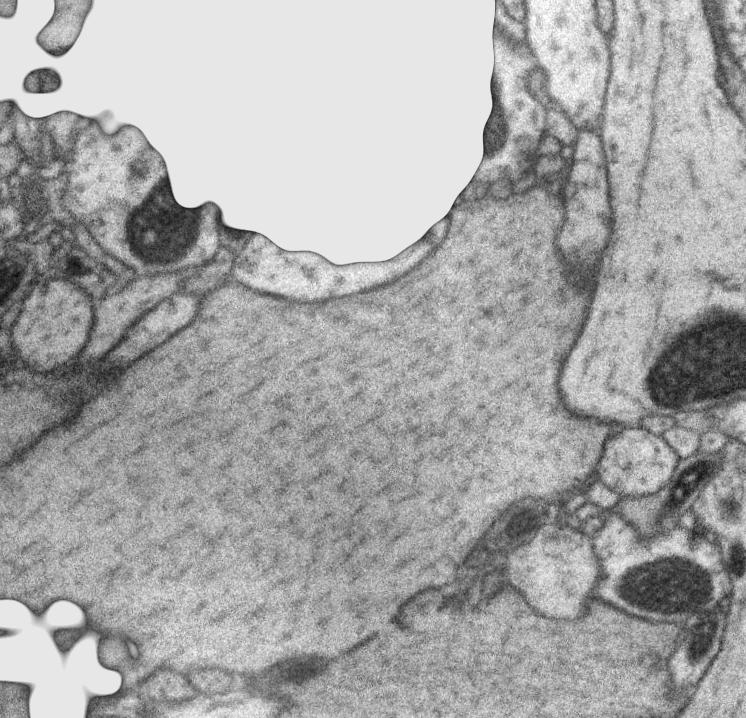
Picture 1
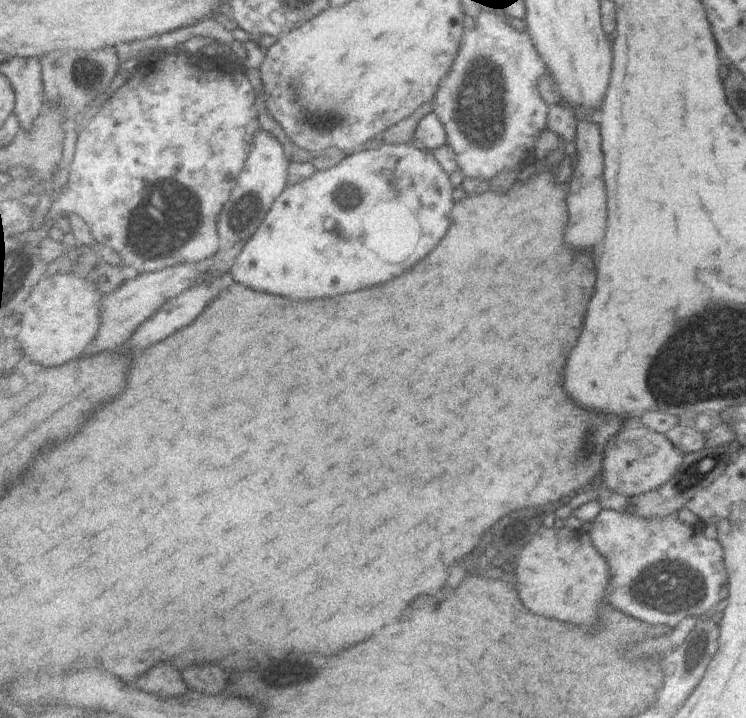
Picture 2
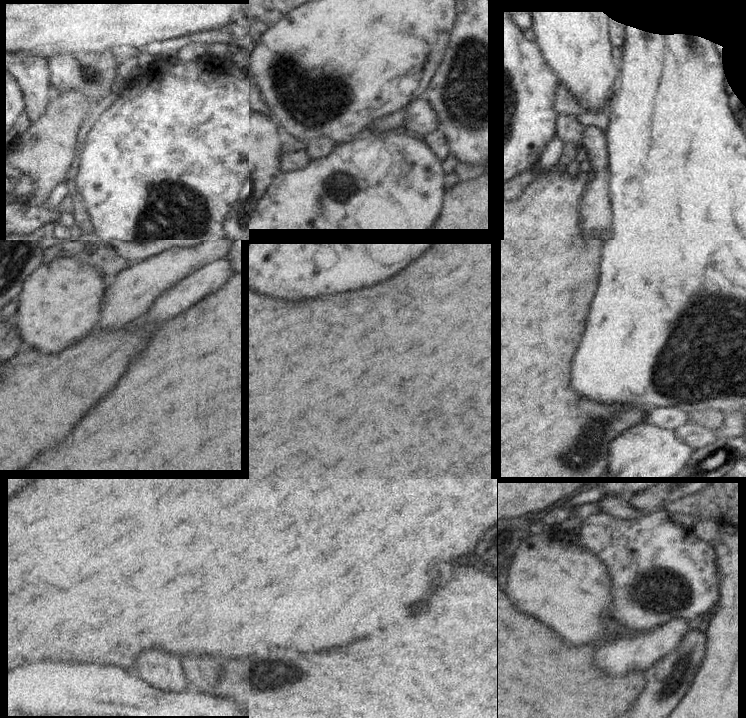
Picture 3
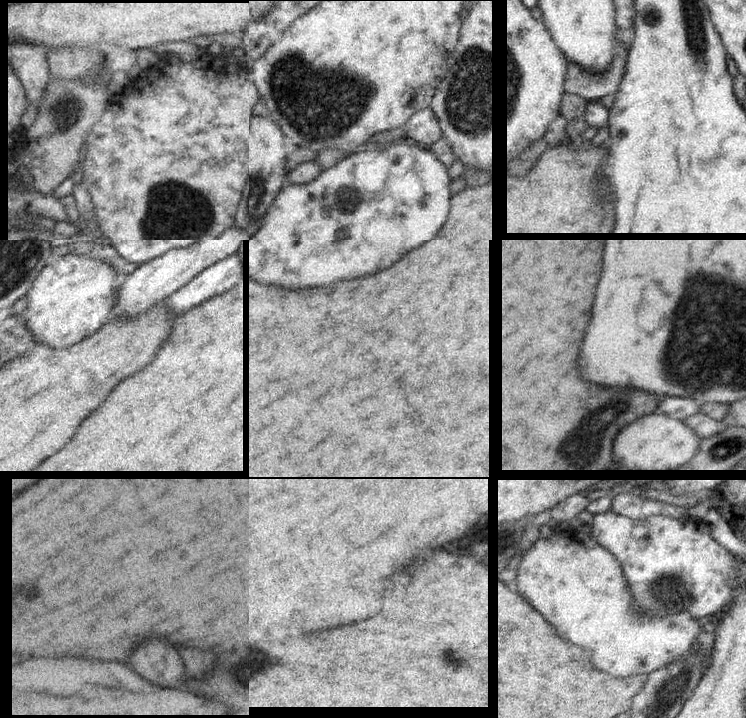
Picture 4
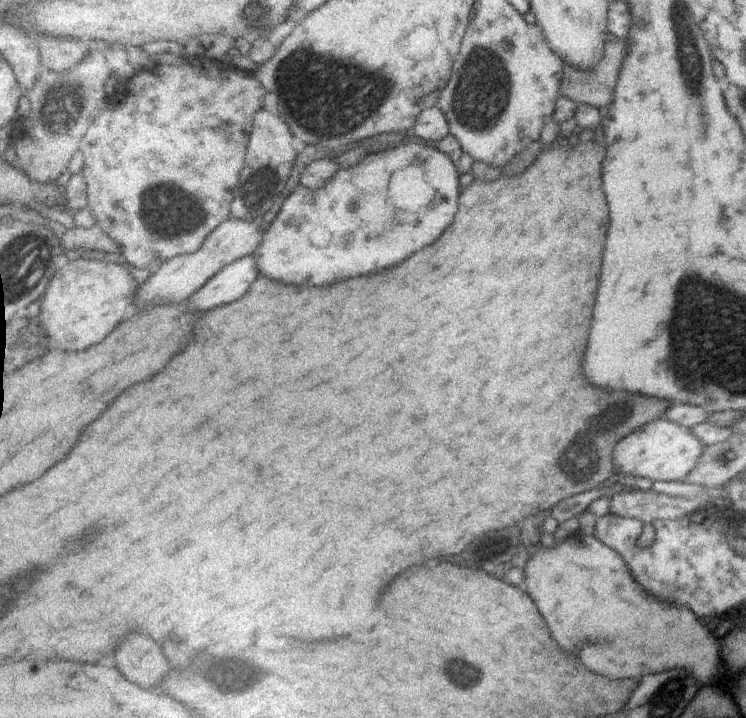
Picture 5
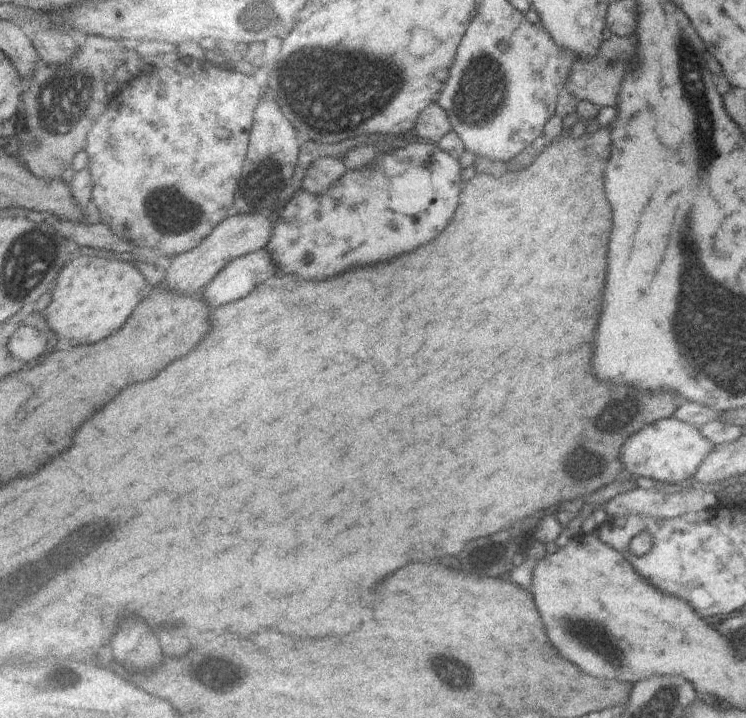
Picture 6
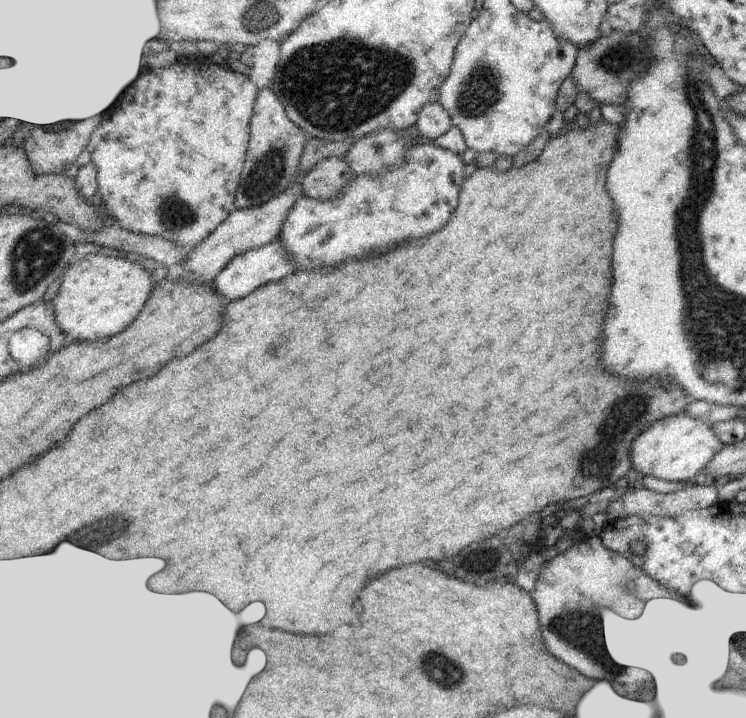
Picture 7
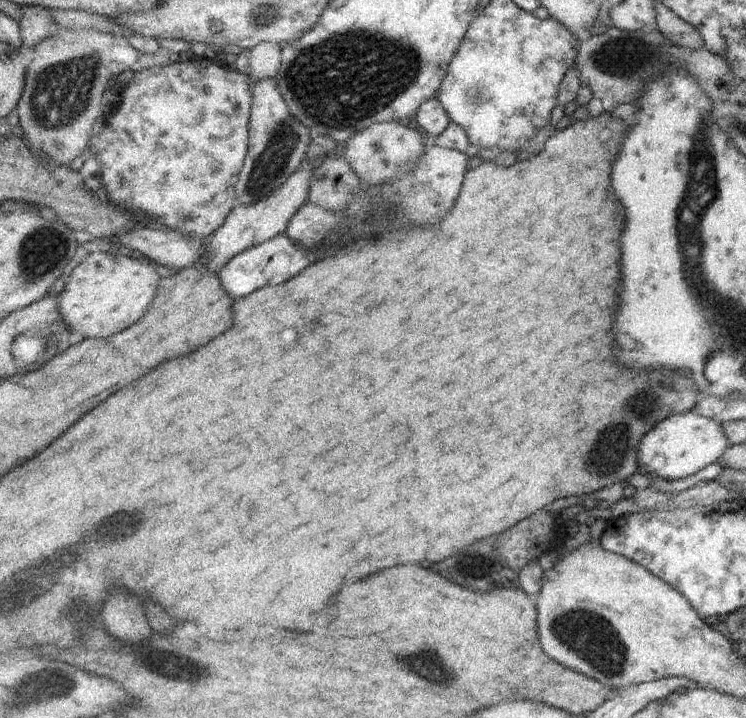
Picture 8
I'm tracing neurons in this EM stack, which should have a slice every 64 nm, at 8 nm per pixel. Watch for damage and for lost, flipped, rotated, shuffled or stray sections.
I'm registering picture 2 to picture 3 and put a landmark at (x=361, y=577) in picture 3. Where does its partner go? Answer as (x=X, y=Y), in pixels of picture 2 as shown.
(x=362, y=577)

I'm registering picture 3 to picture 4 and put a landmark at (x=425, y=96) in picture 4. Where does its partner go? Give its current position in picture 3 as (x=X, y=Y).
(x=421, y=85)

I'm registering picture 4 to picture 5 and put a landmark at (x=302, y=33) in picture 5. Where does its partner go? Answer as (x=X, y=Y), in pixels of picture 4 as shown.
(x=296, y=33)

